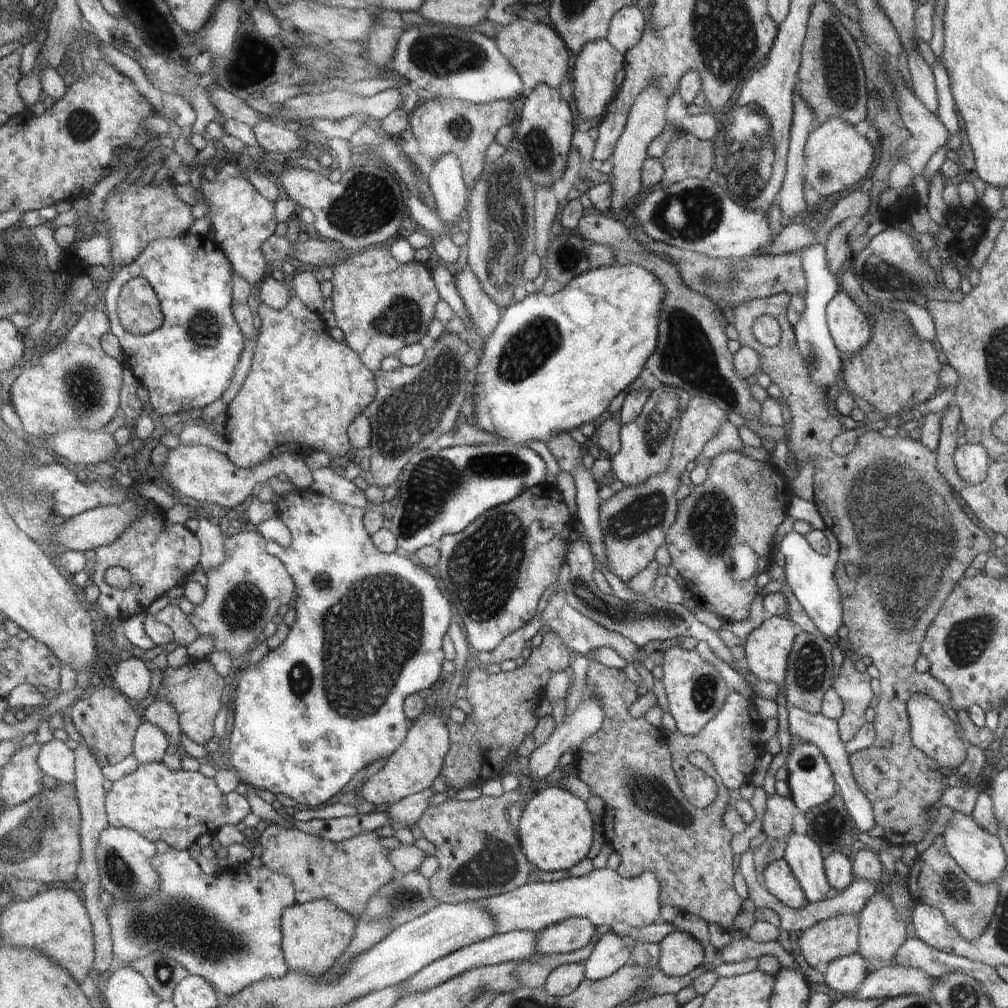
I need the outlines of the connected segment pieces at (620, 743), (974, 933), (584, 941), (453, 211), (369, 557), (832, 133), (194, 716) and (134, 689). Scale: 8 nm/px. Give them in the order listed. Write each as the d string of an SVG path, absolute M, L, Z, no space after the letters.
M591 661L586 676L585 691L588 689L590 690L590 694L598 700L598 704L602 706L602 712L604 712L605 718L600 730L598 730L596 734L588 736L588 738L582 742L582 746L580 746L580 750L576 754L578 768L577 776L588 785L592 796L600 796L604 801L604 813L601 816L602 826L604 827L603 835L605 841L612 845L614 851L617 852L622 859L620 866L618 866L618 874L625 876L626 878L638 878L641 874L652 872L652 874L658 878L658 882L661 883L662 905L675 907L680 913L690 912L690 914L694 914L694 916L702 918L707 924L717 924L726 932L732 930L732 928L734 928L734 920L736 920L736 916L740 914L740 906L742 906L742 902L740 902L740 898L738 898L738 894L734 892L734 886L732 886L732 878L734 878L734 856L732 856L732 850L730 850L732 832L724 826L724 820L722 820L724 814L726 814L726 810L728 810L729 802L732 800L729 796L728 788L724 786L722 778L718 776L716 770L714 770L714 766L710 764L710 760L708 760L708 758L702 753L692 752L688 757L690 764L696 766L698 770L702 770L704 774L708 774L708 776L714 780L714 784L716 784L717 788L717 796L716 800L704 809L694 807L693 804L685 798L684 792L680 792L681 786L678 786L677 774L676 772L672 772L673 761L672 758L670 758L670 752L668 748L666 748L664 740L662 740L662 736L660 736L660 732L658 732L652 724L648 724L646 718L642 718L642 716L640 716L640 718L633 718L628 712L630 706L638 700L639 695L638 692L636 692L636 686L626 677L626 674L622 669L610 669L600 664L600 662Z
M942 835L936 836L934 842L917 856L905 881L912 900L940 910L946 922L950 922L950 926L958 930L958 936L962 936L968 942L976 940L988 928L988 922L995 914L999 898L997 882L978 884L976 880L967 876L948 854L942 842Z
M568 918L549 929L538 931L538 954L548 956L584 950L594 944L595 935L596 926L588 918Z
M455 154L442 155L433 162L426 176L438 218L447 227L461 222L460 214L467 208L469 189L463 179L460 159Z
M295 488L294 492L280 497L280 501L276 504L276 510L276 517L286 524L292 542L288 548L284 548L280 544L268 541L266 551L285 564L289 575L297 584L296 620L290 627L287 638L280 646L276 647L275 650L270 650L262 660L251 664L235 675L235 679L238 681L234 698L232 698L235 704L235 719L229 748L224 751L225 760L236 769L238 776L241 777L241 783L246 783L256 790L268 790L274 795L286 794L292 800L296 800L298 804L316 809L322 807L322 804L326 804L332 796L336 796L358 770L362 770L364 766L367 767L380 758L388 758L393 753L397 753L405 743L405 738L408 736L406 728L408 716L405 715L406 698L410 697L410 694L419 693L432 687L432 684L440 678L445 654L442 652L442 638L445 638L444 634L450 626L452 610L450 610L448 600L440 594L438 582L422 566L414 564L409 557L404 558L397 553L384 554L378 550L376 544L373 543L372 536L364 530L363 515L366 509L340 504L340 502L336 502L324 494L317 494L310 489Z
M841 118L827 119L821 125L814 124L805 146L806 170L804 170L805 182L812 186L820 197L832 196L838 192L849 192L859 187L865 180L874 155L877 153L870 146L871 137L858 134L851 124Z
M191 659L186 666L178 670L164 668L163 678L162 686L158 690L158 698L170 702L176 708L180 731L196 744L206 747L215 735L214 721L221 710L222 692L227 680L216 672L209 659Z
M141 658L122 660L115 669L113 684L131 703L136 706L149 696L152 684L151 670L146 668Z

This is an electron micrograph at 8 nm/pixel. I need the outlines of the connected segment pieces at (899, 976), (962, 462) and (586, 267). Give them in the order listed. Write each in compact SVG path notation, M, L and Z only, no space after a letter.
M890 963L870 968L854 996L864 1001L876 998L885 1000L901 995L930 996L932 982L934 978L920 970Z
M966 444L958 447L953 455L956 472L966 484L982 484L988 474L990 460L982 444Z
M564 229L558 235L552 235L548 242L546 254L541 258L547 270L544 288L545 294L552 295L561 292L574 278L590 270L588 248L590 243L577 230Z

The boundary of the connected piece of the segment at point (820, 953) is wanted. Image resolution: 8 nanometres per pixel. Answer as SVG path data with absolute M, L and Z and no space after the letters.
M836 914L804 931L798 940L802 956L824 972L830 962L857 953L860 914Z

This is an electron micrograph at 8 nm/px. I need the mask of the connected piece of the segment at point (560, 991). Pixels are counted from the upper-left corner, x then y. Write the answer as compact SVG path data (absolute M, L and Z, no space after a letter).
M581 963L560 964L556 970L548 974L542 987L550 995L562 997L578 989L585 980L585 967Z

